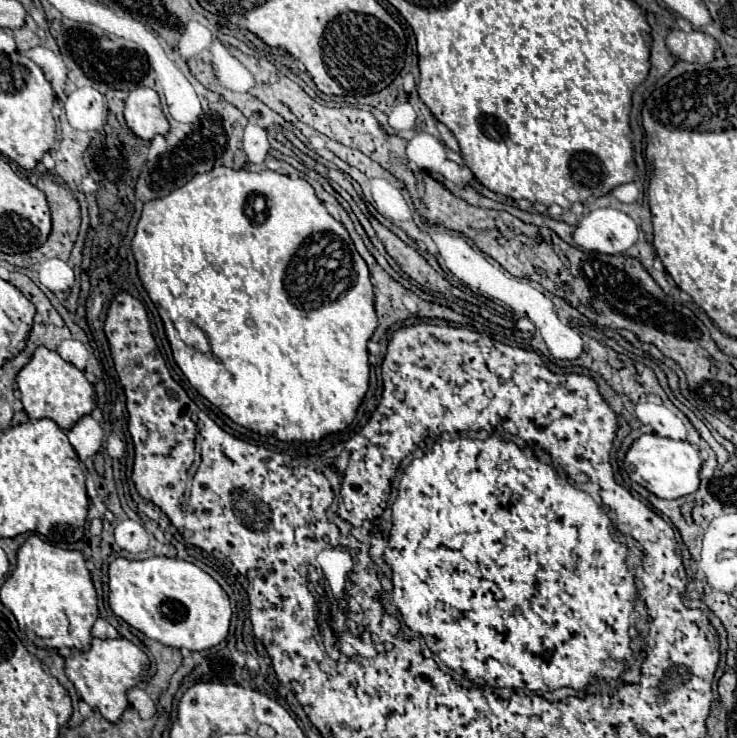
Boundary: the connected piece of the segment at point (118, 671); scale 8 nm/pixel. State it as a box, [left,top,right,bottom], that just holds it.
[65,638,149,722]

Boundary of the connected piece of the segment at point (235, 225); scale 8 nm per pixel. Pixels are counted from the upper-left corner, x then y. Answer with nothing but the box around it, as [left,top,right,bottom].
[131,166,377,442]

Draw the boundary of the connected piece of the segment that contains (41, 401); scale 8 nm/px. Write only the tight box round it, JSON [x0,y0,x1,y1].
[17,346,95,430]

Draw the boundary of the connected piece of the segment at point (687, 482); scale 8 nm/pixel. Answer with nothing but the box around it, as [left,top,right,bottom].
[625,434,701,498]

